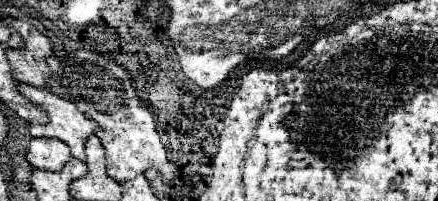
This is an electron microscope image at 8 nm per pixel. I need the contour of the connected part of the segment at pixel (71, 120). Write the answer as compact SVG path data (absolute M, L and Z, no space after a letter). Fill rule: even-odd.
M29 84L19 86L33 104L43 108L49 114L49 124L29 124L31 136L47 136L65 142L71 148L71 154L85 162L85 142L95 134L97 122L91 122L87 114L81 114L73 102L59 98L47 88L35 88Z

